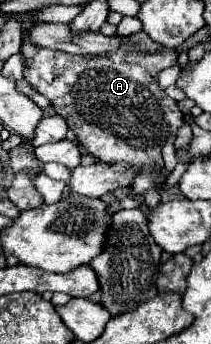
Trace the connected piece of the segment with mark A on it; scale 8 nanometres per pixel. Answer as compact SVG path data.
M27 40L23 42L21 52L27 58L27 70L25 70L25 80L37 88L39 94L51 100L53 108L57 110L59 116L63 116L69 124L69 128L75 132L79 144L95 156L99 162L105 164L117 164L125 162L131 164L137 170L137 176L133 178L133 184L129 186L133 196L143 196L149 188L161 190L163 186L157 186L157 178L163 172L163 156L161 150L165 144L175 142L177 130L183 126L183 112L179 110L177 102L169 98L157 82L157 74L169 66L177 64L177 52L175 49L163 47L163 52L147 54L137 48L127 48L117 50L111 54L99 54L99 56L73 56L65 54L61 50L49 50L49 48L37 48L29 44Z

